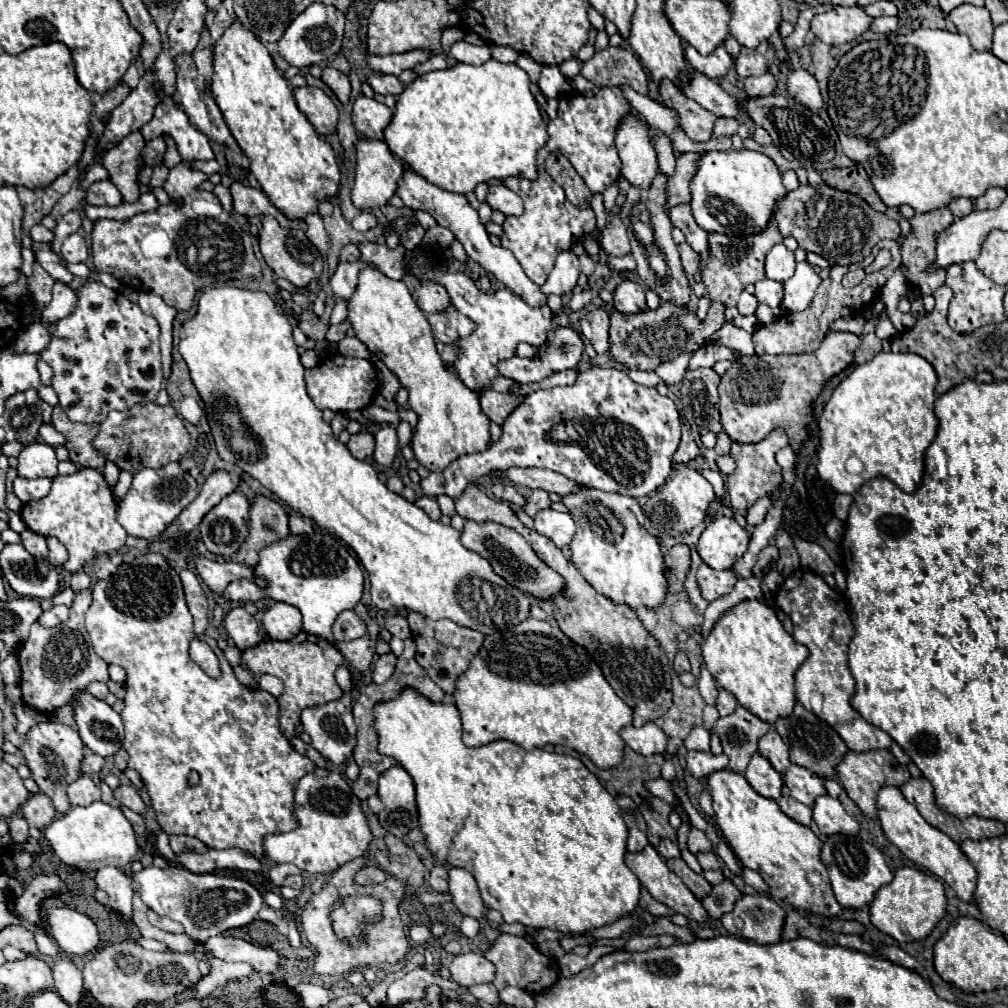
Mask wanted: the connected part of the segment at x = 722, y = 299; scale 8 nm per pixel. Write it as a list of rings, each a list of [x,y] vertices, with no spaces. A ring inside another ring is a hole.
[[[770,222],[770,228],[758,236],[746,236],[746,238],[732,238],[722,234],[710,234],[710,256],[702,270],[702,282],[708,288],[708,298],[712,302],[720,302],[724,306],[736,306],[740,292],[758,280],[764,280],[764,258],[766,252],[782,242],[782,236],[774,222]]]

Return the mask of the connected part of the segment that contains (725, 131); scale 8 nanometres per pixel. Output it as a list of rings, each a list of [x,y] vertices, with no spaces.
[[[716,120],[712,136],[714,136],[714,138],[720,138],[720,136],[732,136],[732,134],[738,130],[738,126],[740,126],[738,120]]]

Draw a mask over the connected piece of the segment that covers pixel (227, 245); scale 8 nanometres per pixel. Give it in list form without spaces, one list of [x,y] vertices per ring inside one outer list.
[[[172,98],[158,104],[154,120],[150,120],[150,124],[146,124],[140,132],[144,140],[152,140],[162,134],[170,134],[174,138],[183,160],[170,170],[164,190],[170,196],[180,198],[184,204],[160,206],[156,212],[136,214],[124,222],[98,220],[92,230],[92,258],[96,270],[112,274],[116,280],[136,288],[138,292],[154,292],[176,310],[190,310],[196,292],[204,286],[238,278],[258,278],[260,264],[254,256],[250,236],[222,208],[220,200],[212,192],[198,190],[198,184],[202,184],[208,176],[194,170],[190,161],[194,158],[214,158],[210,140],[190,124],[188,116],[174,104]]]

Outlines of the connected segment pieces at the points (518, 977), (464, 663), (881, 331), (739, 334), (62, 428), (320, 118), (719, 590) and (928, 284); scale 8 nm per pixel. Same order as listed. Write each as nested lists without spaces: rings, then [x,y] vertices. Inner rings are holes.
[[[500,934],[484,952],[484,956],[496,964],[496,978],[494,978],[494,986],[498,990],[506,988],[506,986],[518,986],[522,990],[528,990],[532,994],[540,994],[546,988],[550,988],[558,978],[558,964],[556,960],[544,956],[534,944],[530,944],[526,938],[520,936],[512,936],[512,934]]]
[[[408,612],[408,622],[410,622],[412,636],[416,640],[418,664],[428,672],[428,676],[448,696],[454,694],[456,692],[456,680],[458,680],[458,676],[462,676],[468,670],[470,660],[478,654],[478,650],[484,642],[484,634],[480,634],[478,630],[472,630],[472,628],[458,626],[452,620],[430,620],[418,612]]]
[[[880,316],[878,328],[876,328],[876,336],[882,338],[882,340],[894,340],[898,336],[898,332],[896,332],[896,328],[892,326],[892,322],[886,316]]]
[[[724,324],[720,330],[716,330],[710,338],[706,338],[706,342],[716,342],[716,344],[724,344],[728,348],[734,348],[740,354],[754,354],[754,346],[752,346],[752,338],[746,330],[736,328],[732,324]]]
[[[58,404],[54,406],[50,424],[60,434],[64,434],[64,438],[66,438],[66,444],[64,446],[66,446],[66,450],[70,454],[70,460],[76,466],[94,468],[94,470],[102,470],[104,468],[106,460],[102,460],[102,456],[98,456],[98,452],[94,452],[94,446],[92,446],[94,432],[98,432],[98,426],[96,424],[78,424],[78,422],[72,422],[62,412],[62,408]]]
[[[296,88],[296,104],[304,116],[312,122],[318,134],[332,134],[338,124],[338,110],[332,100],[320,88]]]
[[[700,564],[698,568],[698,584],[700,584],[700,590],[702,590],[702,596],[712,602],[724,594],[730,594],[734,584],[736,584],[736,574],[732,570],[714,570],[710,568],[708,564]]]
[[[946,206],[938,208],[934,212],[926,212],[926,214],[914,214],[910,218],[912,230],[902,242],[902,268],[904,268],[904,278],[908,280],[908,284],[912,284],[922,296],[932,294],[936,288],[940,288],[944,284],[946,270],[944,268],[932,268],[932,264],[936,260],[936,238],[952,222],[954,222],[954,216]]]

